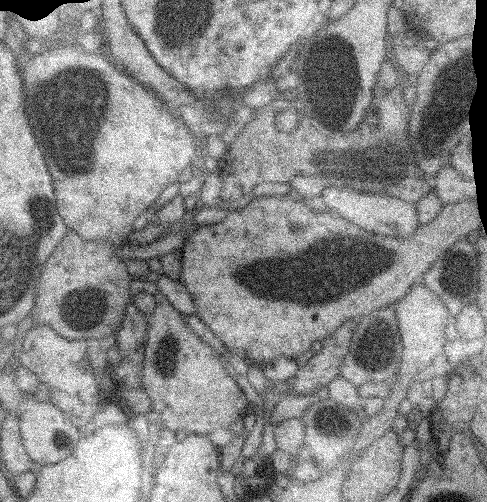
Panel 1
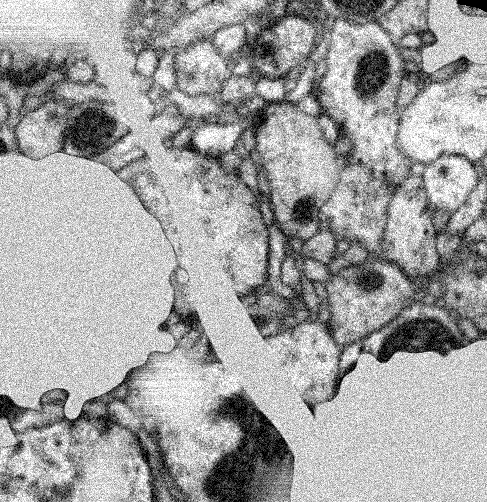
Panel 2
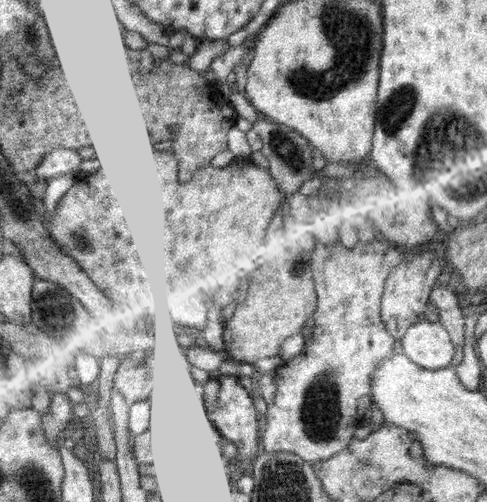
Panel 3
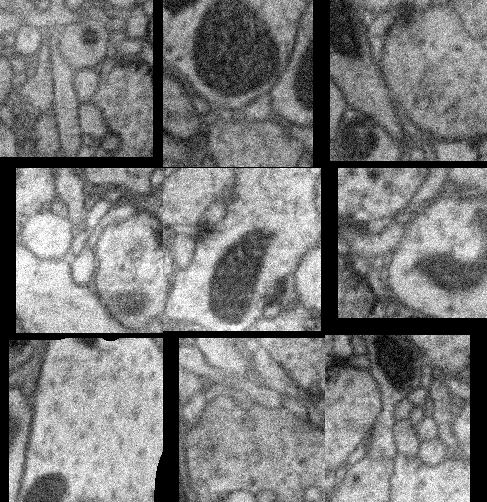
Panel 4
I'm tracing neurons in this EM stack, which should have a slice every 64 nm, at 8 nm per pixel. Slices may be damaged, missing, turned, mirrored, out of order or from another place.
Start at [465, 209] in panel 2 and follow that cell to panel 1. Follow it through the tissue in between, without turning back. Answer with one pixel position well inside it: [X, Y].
[9, 450]

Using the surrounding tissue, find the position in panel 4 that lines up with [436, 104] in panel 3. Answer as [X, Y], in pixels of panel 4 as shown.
[79, 500]

